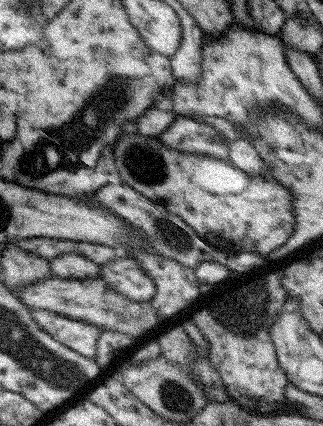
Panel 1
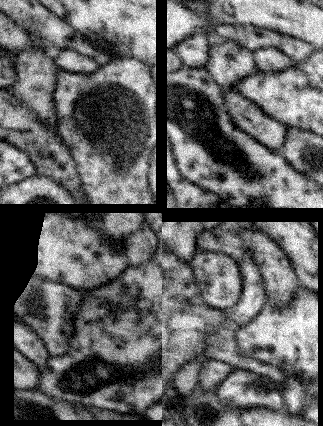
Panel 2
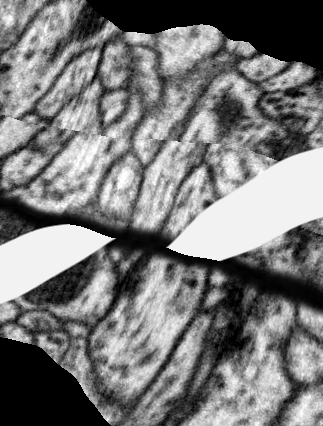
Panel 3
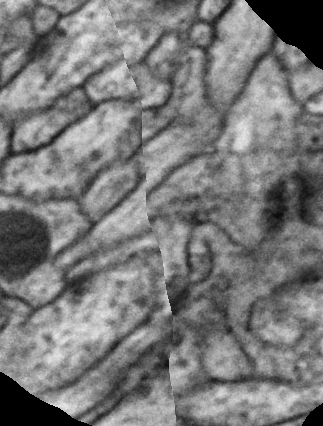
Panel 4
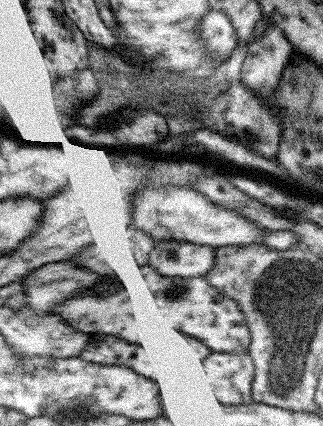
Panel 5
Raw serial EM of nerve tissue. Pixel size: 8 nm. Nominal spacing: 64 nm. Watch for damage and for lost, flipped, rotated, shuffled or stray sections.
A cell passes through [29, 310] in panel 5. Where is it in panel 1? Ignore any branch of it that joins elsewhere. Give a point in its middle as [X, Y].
[80, 336]

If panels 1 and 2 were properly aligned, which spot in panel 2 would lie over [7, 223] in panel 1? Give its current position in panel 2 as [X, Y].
[213, 8]

